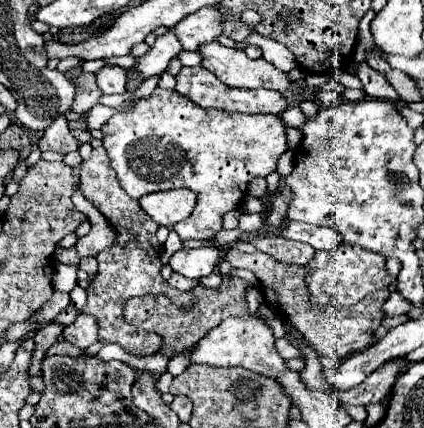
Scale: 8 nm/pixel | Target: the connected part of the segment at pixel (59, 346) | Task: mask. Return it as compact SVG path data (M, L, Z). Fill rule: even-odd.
M64 340L62 342L57 342L55 343L55 345L50 347L45 357L53 355L67 355L70 357L79 357L79 348Z

